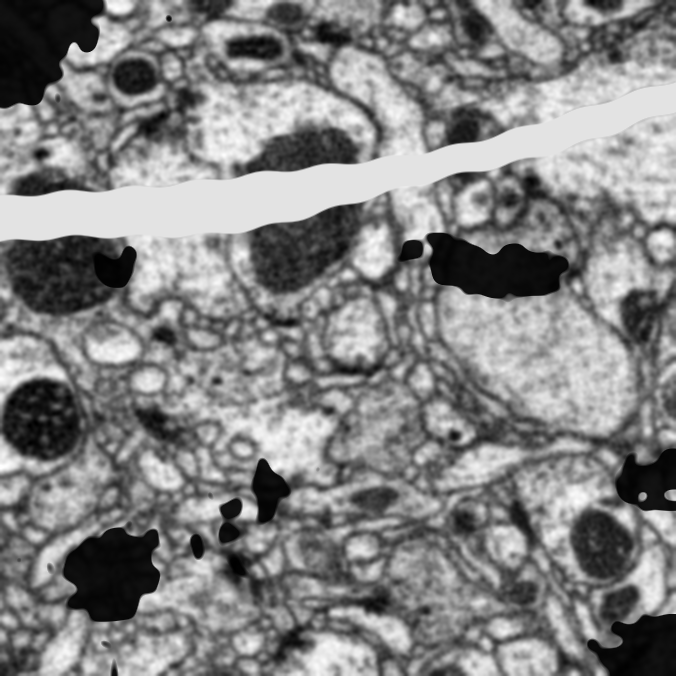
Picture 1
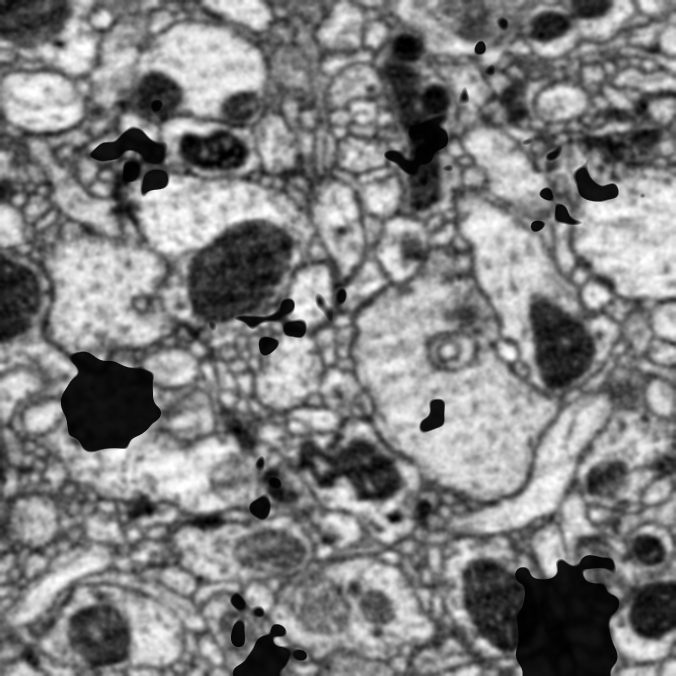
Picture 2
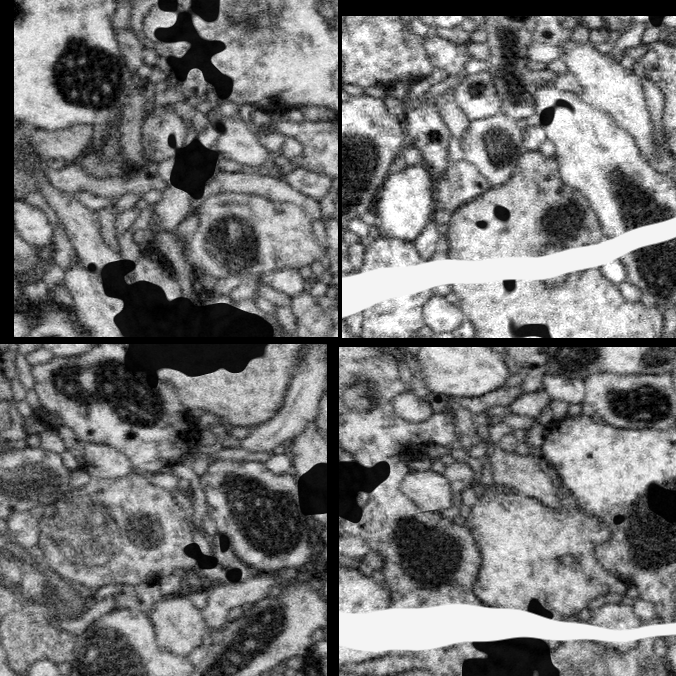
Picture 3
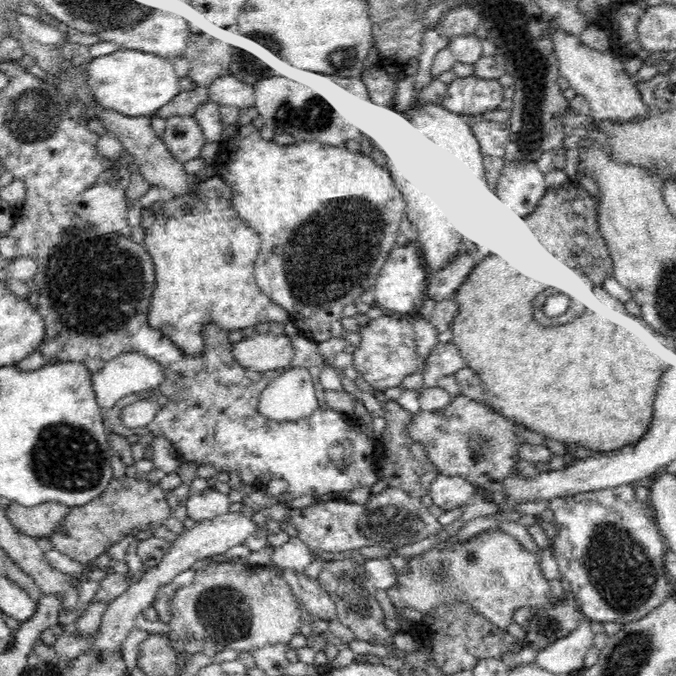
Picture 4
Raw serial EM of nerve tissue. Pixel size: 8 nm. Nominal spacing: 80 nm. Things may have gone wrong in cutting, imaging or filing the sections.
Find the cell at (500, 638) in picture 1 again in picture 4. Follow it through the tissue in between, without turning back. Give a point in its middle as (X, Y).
(566, 656)

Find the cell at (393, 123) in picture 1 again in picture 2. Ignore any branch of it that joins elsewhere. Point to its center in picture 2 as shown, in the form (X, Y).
(336, 212)

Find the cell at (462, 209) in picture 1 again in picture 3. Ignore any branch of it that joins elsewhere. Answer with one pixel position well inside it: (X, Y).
(493, 145)

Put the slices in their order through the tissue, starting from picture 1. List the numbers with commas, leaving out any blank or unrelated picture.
1, 4, 2, 3

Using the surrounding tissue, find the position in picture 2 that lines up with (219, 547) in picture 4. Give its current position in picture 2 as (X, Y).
(101, 569)

